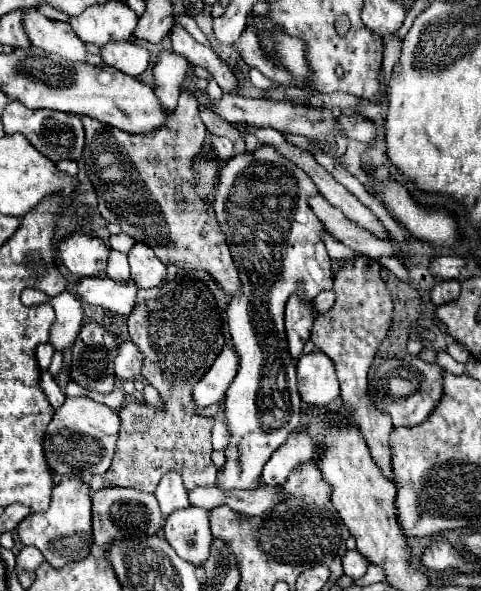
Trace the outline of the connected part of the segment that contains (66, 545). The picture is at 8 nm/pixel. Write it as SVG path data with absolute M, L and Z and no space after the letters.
M62 478L54 490L50 508L46 512L30 514L18 524L18 536L24 546L40 548L46 562L60 570L70 562L84 560L92 548L92 502L90 502L90 488L78 478Z

